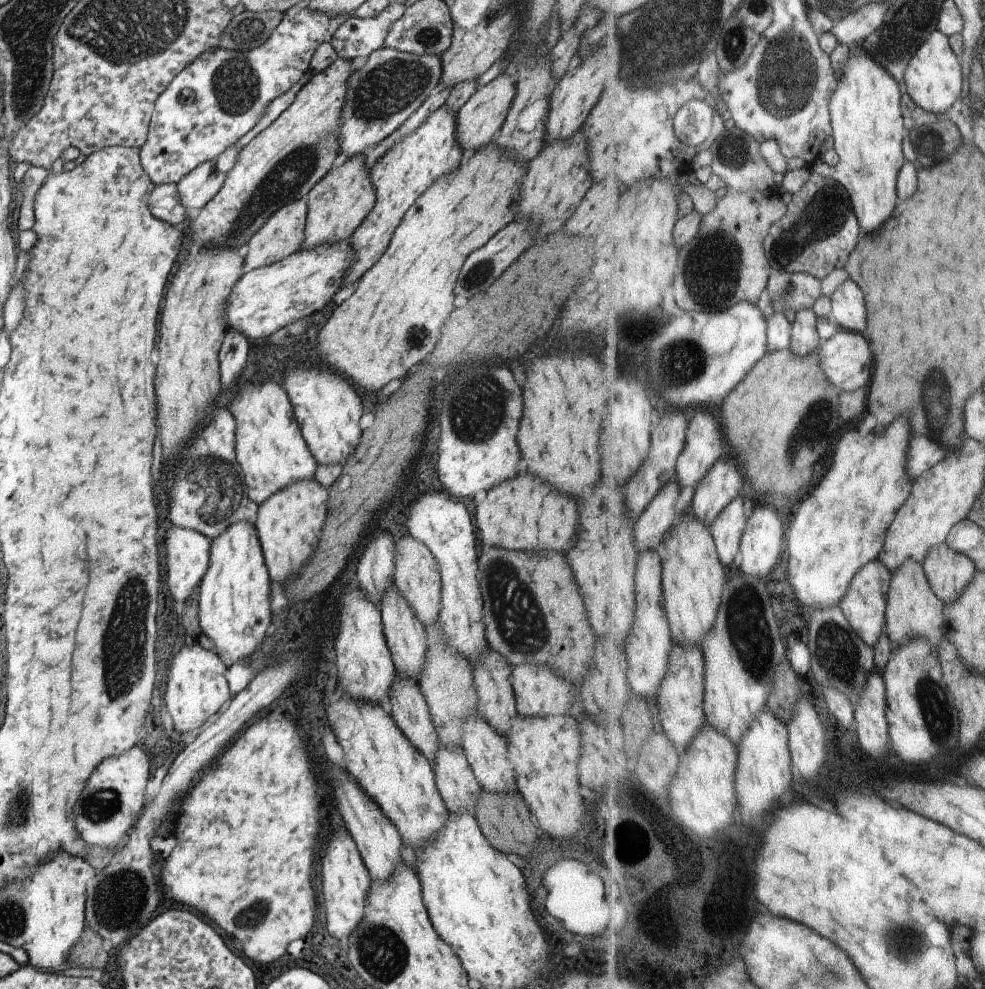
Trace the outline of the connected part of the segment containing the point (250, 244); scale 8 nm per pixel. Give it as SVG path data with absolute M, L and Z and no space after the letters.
M302 197L290 204L279 208L266 222L254 233L246 244L248 252L244 251L246 264L244 272L268 266L278 262L292 253L301 250L305 237L305 224L307 221L307 198Z

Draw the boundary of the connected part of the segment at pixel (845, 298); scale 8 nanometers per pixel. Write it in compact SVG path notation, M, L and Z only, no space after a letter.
M850 280L838 289L833 299L835 310L831 319L844 329L868 334L870 310L862 285L858 281Z

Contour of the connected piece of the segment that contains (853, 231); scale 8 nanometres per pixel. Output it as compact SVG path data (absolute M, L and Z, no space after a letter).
M813 172L808 183L794 194L788 214L772 227L767 238L768 258L778 272L807 272L825 280L837 268L848 268L864 232L849 188L838 179Z

